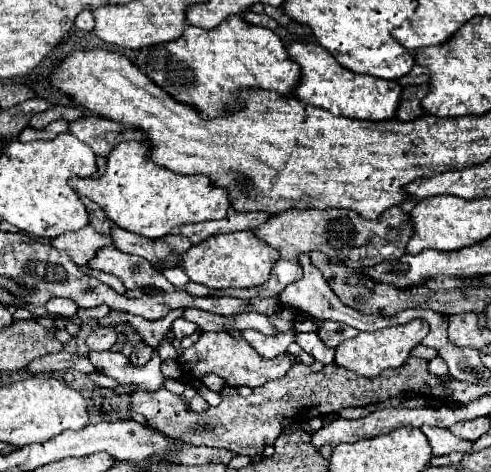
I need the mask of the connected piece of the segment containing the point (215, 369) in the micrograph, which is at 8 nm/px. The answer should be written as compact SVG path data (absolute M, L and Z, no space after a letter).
M204 332L192 348L178 352L176 362L188 376L192 376L196 380L202 380L208 374L216 374L216 376L224 378L230 386L236 386L236 388L264 386L266 382L282 378L294 364L288 354L280 354L272 360L266 360L266 358L258 356L258 352L246 340L234 340L228 332Z

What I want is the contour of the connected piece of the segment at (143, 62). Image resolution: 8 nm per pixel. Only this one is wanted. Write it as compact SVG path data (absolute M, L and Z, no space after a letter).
M242 16L226 18L214 30L186 26L174 42L142 48L136 64L172 98L194 106L206 120L234 110L236 102L232 92L236 90L264 88L288 96L300 78L300 68L290 62L280 38L268 28L250 26Z

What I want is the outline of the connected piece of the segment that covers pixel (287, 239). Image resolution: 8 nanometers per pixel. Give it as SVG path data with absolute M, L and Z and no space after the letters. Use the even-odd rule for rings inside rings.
M392 206L384 210L378 220L366 220L354 210L346 208L330 208L330 210L284 210L280 214L270 216L262 226L254 228L252 234L270 244L272 248L278 248L280 260L276 264L274 274L270 274L270 280L262 286L262 290L236 290L236 298L270 298L278 296L288 284L302 278L302 266L298 266L298 254L310 254L310 252L322 252L332 262L344 264L348 268L366 268L374 266L382 260L390 260L390 240L384 238L386 228L406 226L406 232L400 234L400 240L404 244L408 242L412 230L408 224L408 212L404 212L400 206ZM292 262L292 264L290 264Z

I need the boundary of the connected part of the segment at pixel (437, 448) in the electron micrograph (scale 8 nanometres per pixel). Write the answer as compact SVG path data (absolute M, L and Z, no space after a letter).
M422 426L420 430L426 434L426 438L428 438L430 446L432 446L432 454L434 454L434 456L446 456L446 454L452 454L452 452L462 452L462 454L466 454L466 452L470 452L472 446L474 446L474 444L468 442L468 440L456 438L448 428Z

